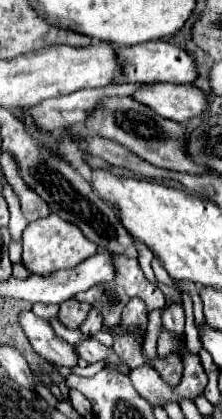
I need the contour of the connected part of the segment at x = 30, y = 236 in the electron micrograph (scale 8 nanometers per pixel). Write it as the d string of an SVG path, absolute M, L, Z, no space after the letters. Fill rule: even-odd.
M51 213L45 219L37 219L29 223L23 231L23 265L37 275L47 275L57 269L71 269L95 253L97 253L97 245L87 237L83 237L83 233L75 229L75 225L63 221L55 213Z

